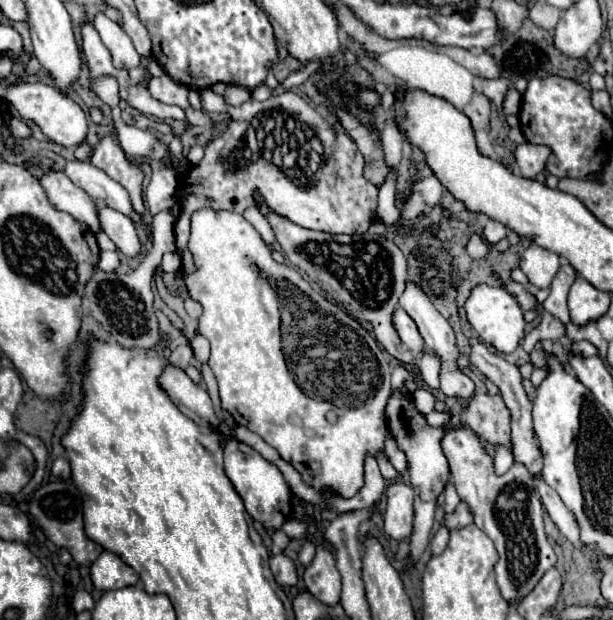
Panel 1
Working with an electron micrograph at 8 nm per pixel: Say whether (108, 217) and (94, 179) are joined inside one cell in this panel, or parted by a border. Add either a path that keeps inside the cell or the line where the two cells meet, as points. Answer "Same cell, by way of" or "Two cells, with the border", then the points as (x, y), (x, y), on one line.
Two cells, with the border (96, 201), (105, 201), (105, 204), (108, 204), (111, 208), (116, 208), (119, 212), (124, 212), (134, 222)

